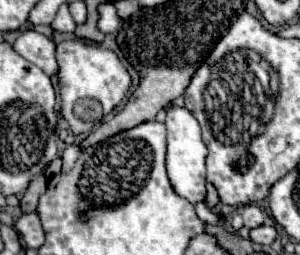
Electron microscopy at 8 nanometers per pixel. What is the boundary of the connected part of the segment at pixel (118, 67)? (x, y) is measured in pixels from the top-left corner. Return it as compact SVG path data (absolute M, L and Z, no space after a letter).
M81 39L59 43L55 55L59 63L57 79L63 117L75 135L91 133L125 99L131 87L131 77L113 51L101 49L97 45L87 45Z

